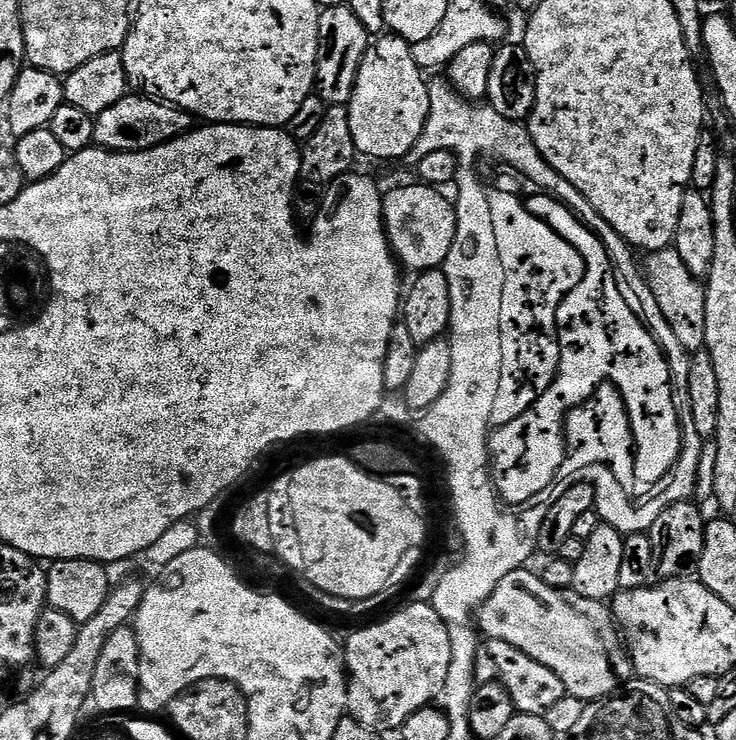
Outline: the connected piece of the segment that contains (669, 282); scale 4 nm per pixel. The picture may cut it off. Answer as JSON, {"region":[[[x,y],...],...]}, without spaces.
{"region":[[[675,247],[651,252],[645,260],[642,264],[644,277],[671,330],[677,335],[685,352],[691,354],[701,351],[705,342],[705,292],[701,281],[686,269]]]}

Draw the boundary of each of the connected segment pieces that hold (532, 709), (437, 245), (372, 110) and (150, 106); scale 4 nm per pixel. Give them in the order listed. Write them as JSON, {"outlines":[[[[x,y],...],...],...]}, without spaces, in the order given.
{"outlines":[[[[485,639],[476,651],[476,678],[479,683],[489,684],[498,682],[510,694],[517,712],[534,714],[535,716],[544,716],[558,698],[565,696],[562,678],[554,674],[542,662],[527,656],[522,650],[510,646],[510,642],[501,640]]],[[[423,182],[404,184],[392,193],[383,197],[384,231],[388,233],[389,245],[399,263],[409,268],[409,273],[425,272],[431,268],[440,268],[450,254],[450,246],[454,246],[456,233],[456,205],[451,199],[443,196],[441,189]]],[[[384,34],[369,47],[356,74],[347,105],[355,151],[376,160],[400,160],[415,149],[430,110],[428,80],[414,62],[412,45],[400,36]]],[[[129,94],[122,102],[114,102],[110,110],[102,110],[95,118],[94,141],[109,152],[141,152],[157,148],[168,140],[185,136],[194,127],[194,117],[172,104],[165,104],[143,94]]]]}

